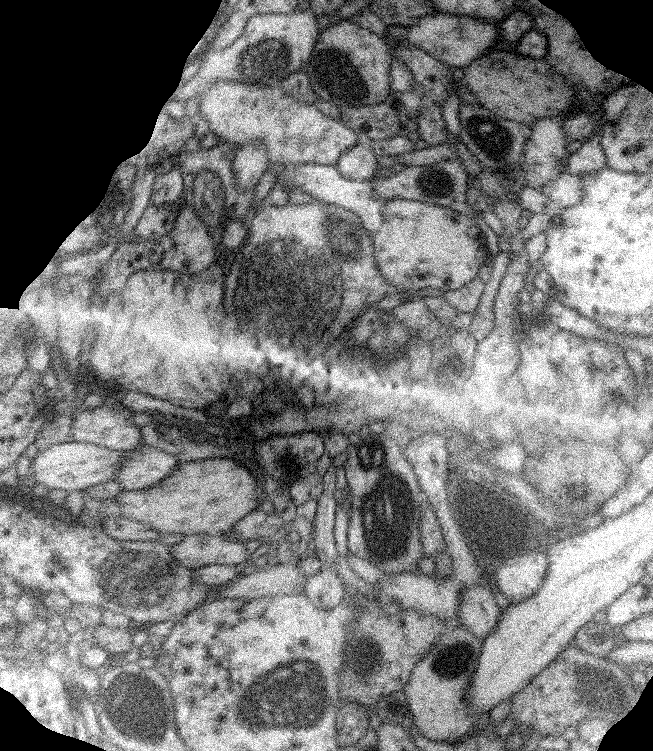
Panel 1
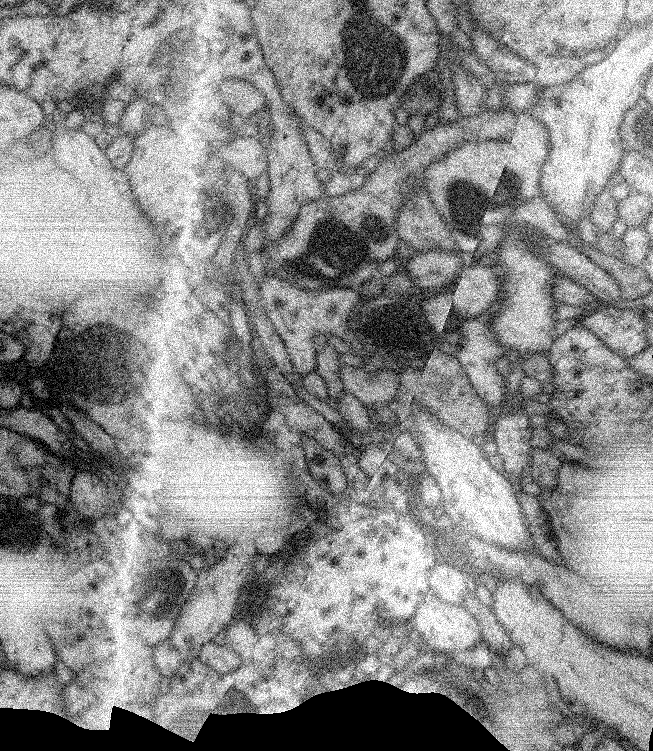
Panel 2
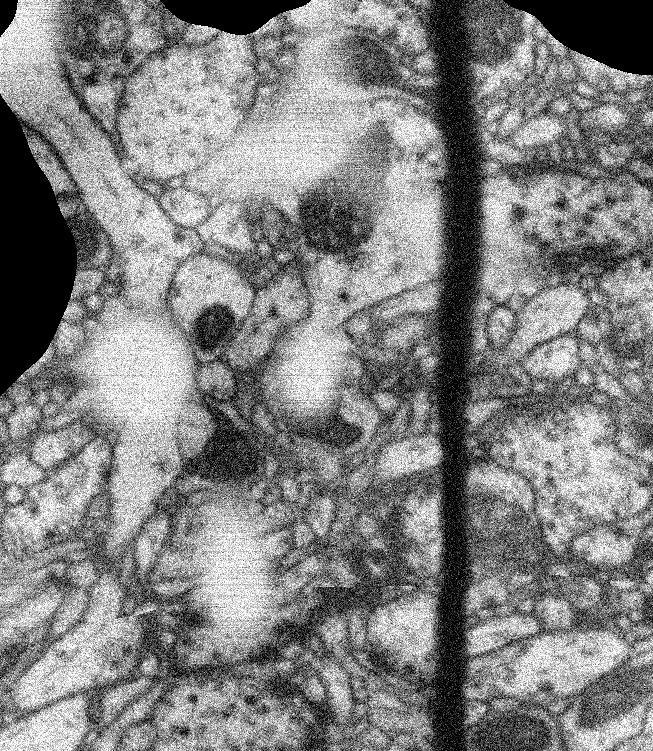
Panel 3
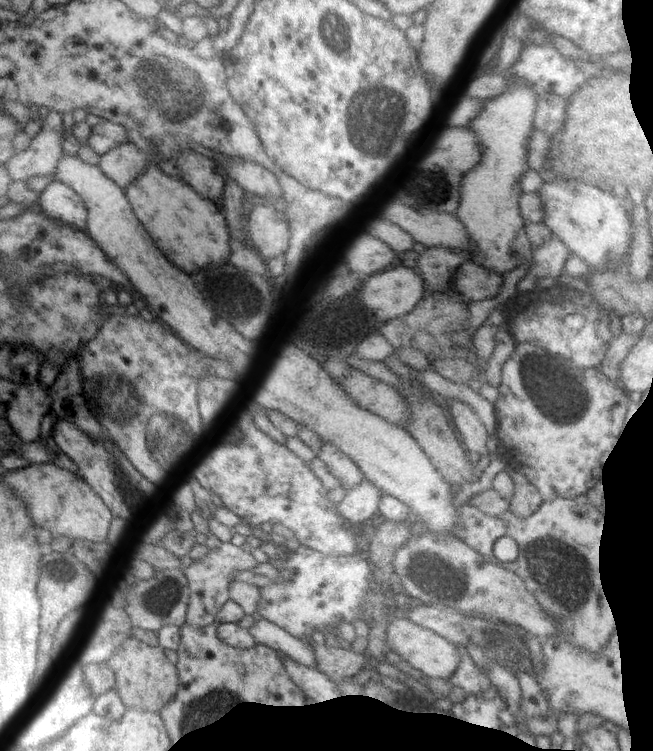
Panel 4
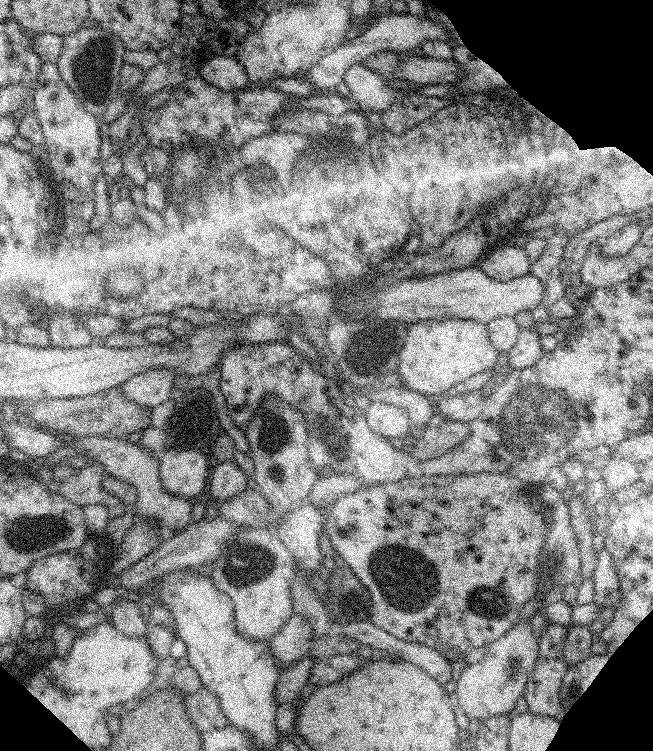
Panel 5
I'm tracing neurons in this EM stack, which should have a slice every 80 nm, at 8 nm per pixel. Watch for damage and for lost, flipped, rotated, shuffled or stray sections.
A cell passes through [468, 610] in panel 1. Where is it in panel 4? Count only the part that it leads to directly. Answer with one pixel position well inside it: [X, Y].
[365, 253]

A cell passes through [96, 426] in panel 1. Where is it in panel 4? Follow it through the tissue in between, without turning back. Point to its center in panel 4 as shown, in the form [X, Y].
[61, 202]

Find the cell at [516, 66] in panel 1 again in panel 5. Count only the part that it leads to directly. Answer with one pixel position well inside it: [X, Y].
[50, 1]

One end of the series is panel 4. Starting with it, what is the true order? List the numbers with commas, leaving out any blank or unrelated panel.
4, 5, 2, 3, 1

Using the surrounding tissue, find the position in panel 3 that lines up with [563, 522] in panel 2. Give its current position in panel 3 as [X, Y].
[5, 654]

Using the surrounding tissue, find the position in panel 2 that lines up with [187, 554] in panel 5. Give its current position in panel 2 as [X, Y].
[536, 241]

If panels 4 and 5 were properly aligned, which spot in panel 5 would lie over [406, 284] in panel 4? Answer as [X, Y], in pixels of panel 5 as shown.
[187, 477]

